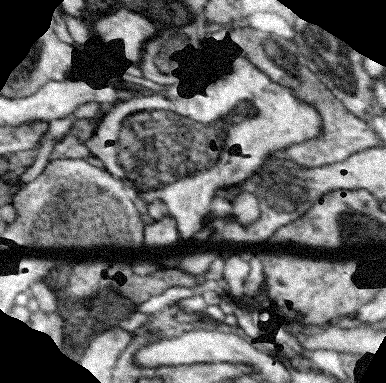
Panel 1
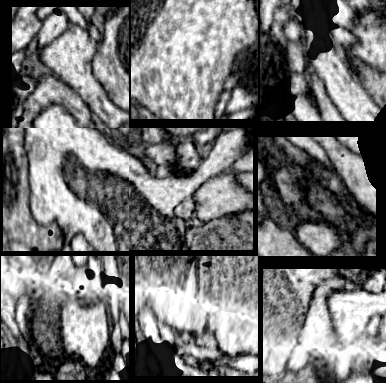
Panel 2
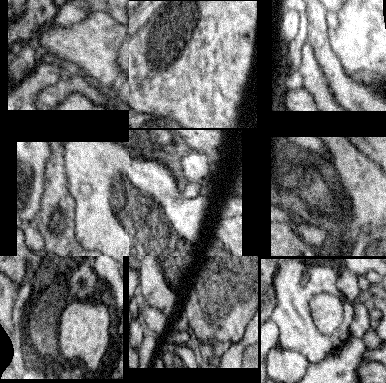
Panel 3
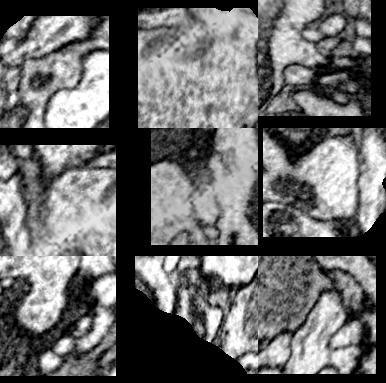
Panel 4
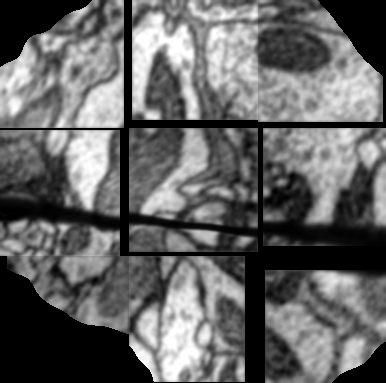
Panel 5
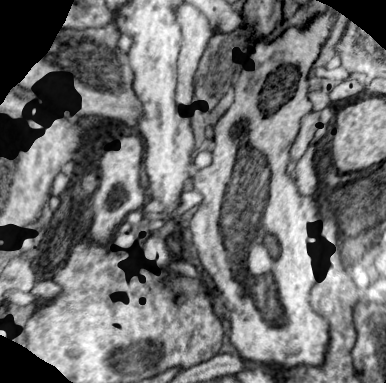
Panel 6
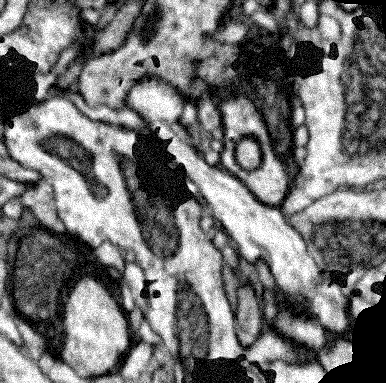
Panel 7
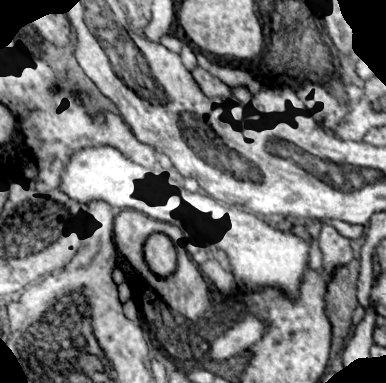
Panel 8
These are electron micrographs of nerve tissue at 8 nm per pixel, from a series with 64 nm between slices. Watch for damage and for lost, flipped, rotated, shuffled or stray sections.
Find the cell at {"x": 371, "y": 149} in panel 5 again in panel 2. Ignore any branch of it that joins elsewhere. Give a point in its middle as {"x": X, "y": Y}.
{"x": 270, "y": 1}

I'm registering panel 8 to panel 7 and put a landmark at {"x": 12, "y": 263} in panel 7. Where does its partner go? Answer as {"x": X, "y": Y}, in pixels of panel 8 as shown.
{"x": 323, "y": 34}

